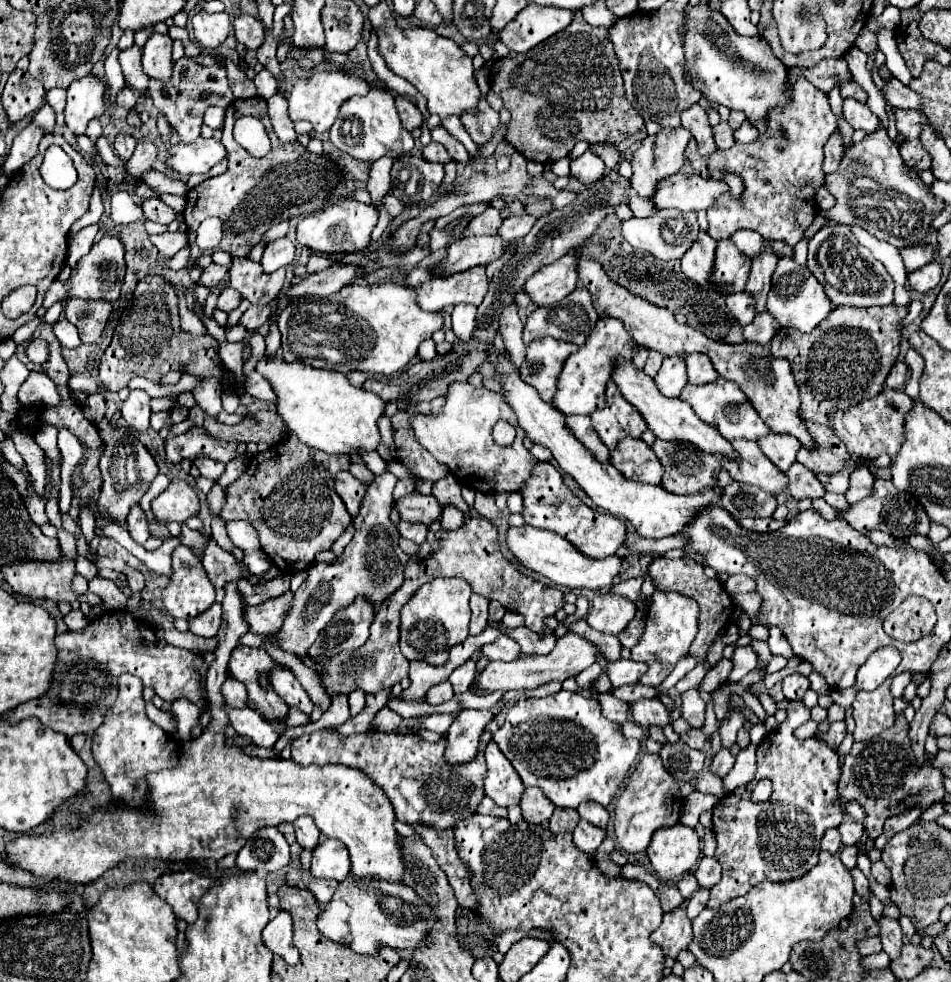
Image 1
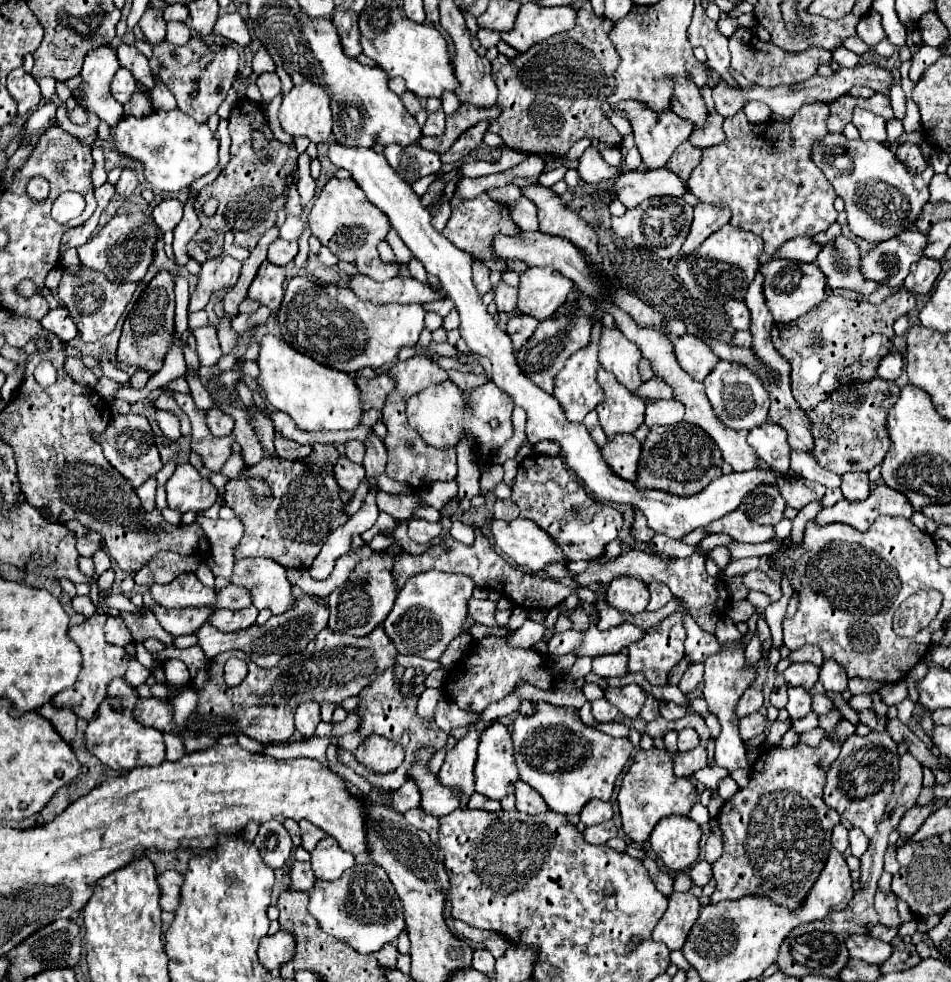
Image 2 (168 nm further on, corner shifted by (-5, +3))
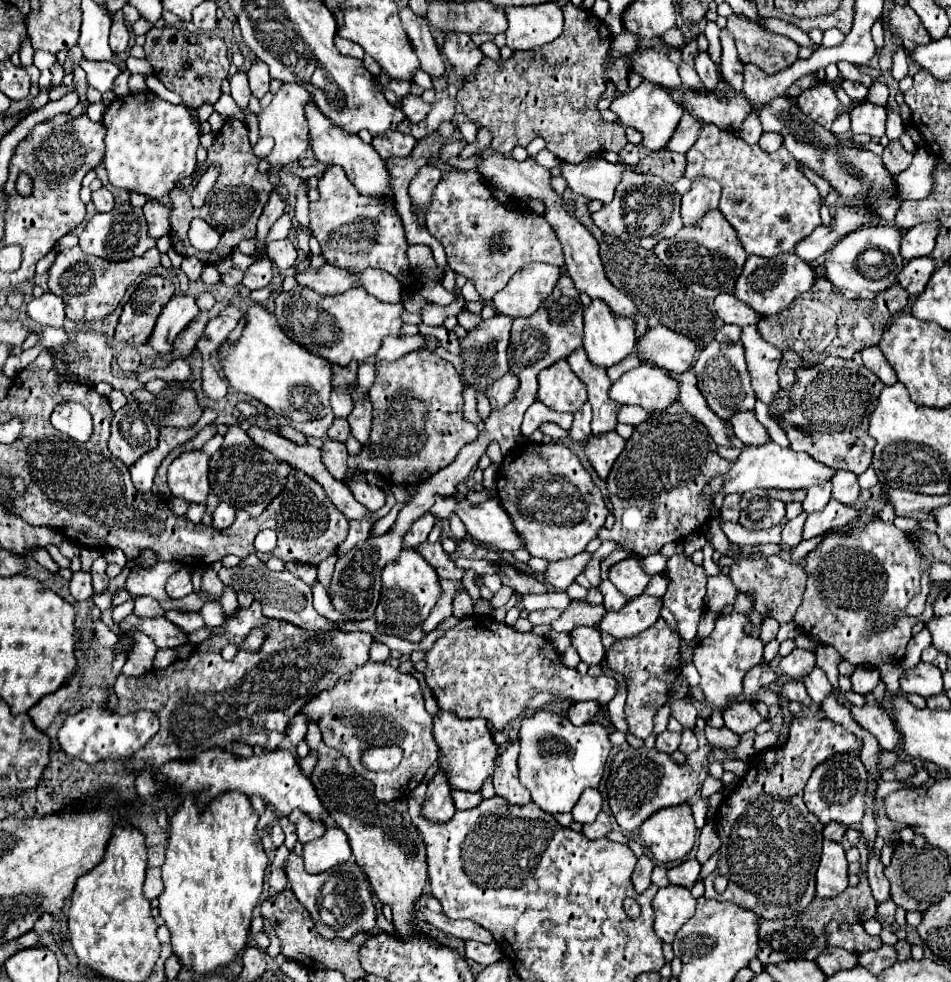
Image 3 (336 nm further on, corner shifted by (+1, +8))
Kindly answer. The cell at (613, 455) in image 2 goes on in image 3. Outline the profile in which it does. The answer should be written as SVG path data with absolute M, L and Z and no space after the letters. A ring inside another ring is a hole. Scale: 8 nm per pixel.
M610 431L606 435L592 435L586 445L584 445L584 453L590 461L590 465L594 467L594 471L598 473L600 479L608 477L608 471L612 467L612 463L616 461L616 457L620 455L620 449L624 449L624 439L616 433Z

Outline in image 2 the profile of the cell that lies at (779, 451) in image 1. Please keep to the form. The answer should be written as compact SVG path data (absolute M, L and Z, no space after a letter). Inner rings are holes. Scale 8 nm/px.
M766 424L752 428L748 434L748 444L756 450L758 458L764 460L772 470L786 472L790 468L790 444L788 434L778 424Z

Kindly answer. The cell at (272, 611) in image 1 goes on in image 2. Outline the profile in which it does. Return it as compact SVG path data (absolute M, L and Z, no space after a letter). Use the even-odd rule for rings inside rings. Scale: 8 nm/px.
M248 606L242 610L218 610L210 618L210 624L220 628L222 632L236 632L236 630L252 626L256 622L256 616L258 616L256 606Z

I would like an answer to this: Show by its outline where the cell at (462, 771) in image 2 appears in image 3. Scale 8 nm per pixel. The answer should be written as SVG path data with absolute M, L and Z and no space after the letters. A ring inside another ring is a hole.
M436 773L434 779L428 783L428 791L426 791L426 799L420 815L424 815L424 819L432 823L448 821L456 813L450 791L452 789L448 787L444 773Z

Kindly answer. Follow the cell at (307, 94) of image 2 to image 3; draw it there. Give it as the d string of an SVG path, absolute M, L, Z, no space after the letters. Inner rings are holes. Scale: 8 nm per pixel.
M284 83L280 87L280 91L274 95L272 103L260 111L260 115L258 115L260 137L270 135L276 141L274 149L264 157L270 165L290 165L290 163L298 161L300 155L308 149L310 133L308 133L308 121L304 117L304 107L308 101L312 101L312 95L302 85Z

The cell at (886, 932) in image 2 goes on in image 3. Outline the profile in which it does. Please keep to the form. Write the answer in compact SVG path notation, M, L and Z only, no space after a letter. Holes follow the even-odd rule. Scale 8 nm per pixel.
M890 898L884 903L881 903L877 907L876 919L881 923L893 924L895 922L895 912L897 905Z

